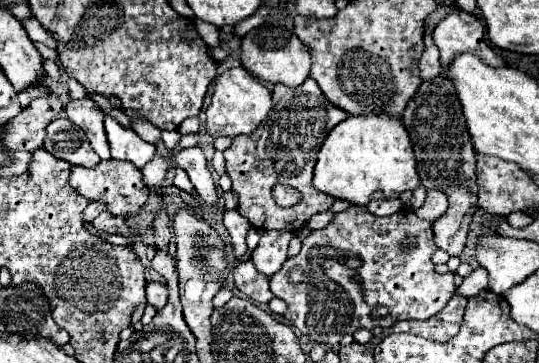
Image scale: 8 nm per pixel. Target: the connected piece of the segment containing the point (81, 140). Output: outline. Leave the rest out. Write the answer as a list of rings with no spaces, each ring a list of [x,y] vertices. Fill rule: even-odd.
[[[57,118],[47,126],[47,138],[43,148],[53,156],[77,166],[93,168],[101,162],[95,150],[91,150],[87,134],[83,134],[83,130],[79,130],[79,126],[75,126],[67,118]]]

